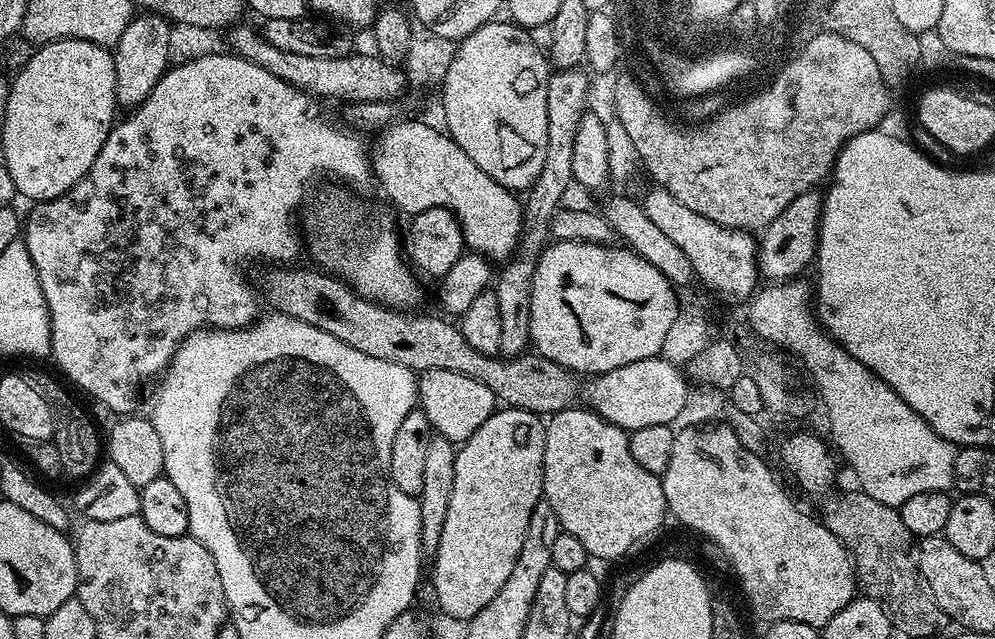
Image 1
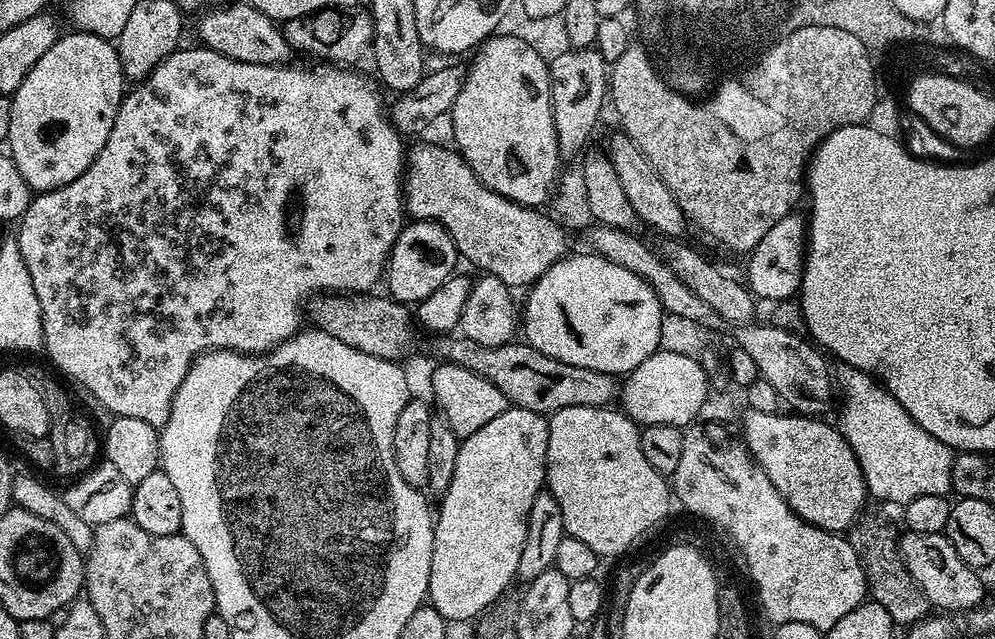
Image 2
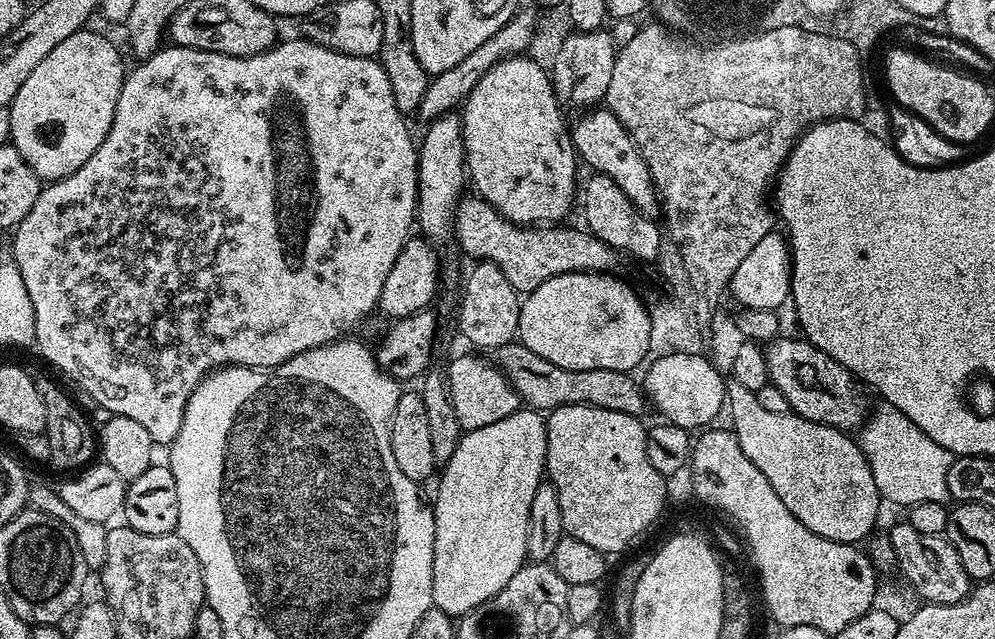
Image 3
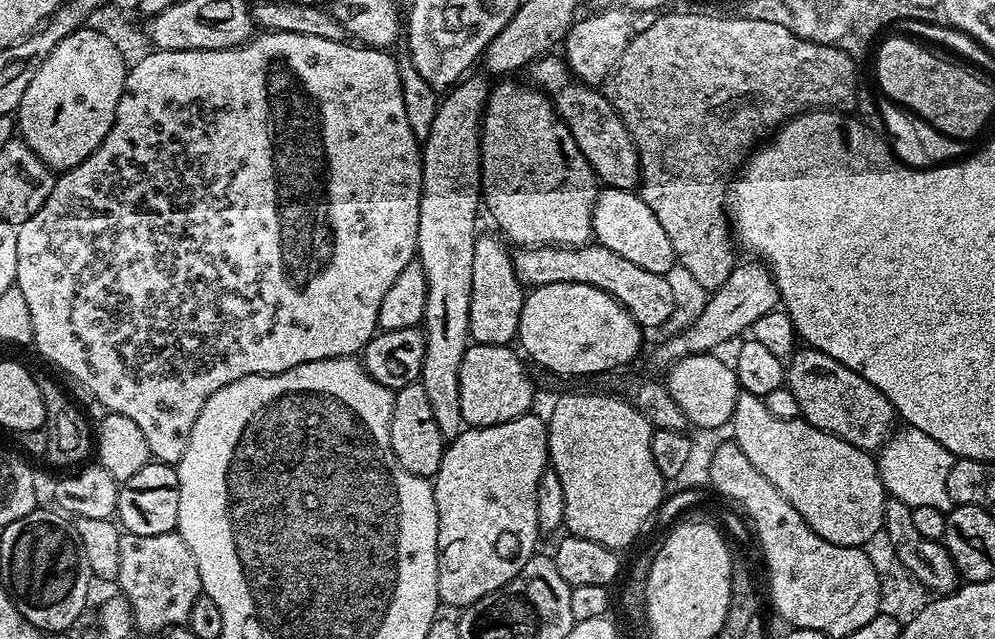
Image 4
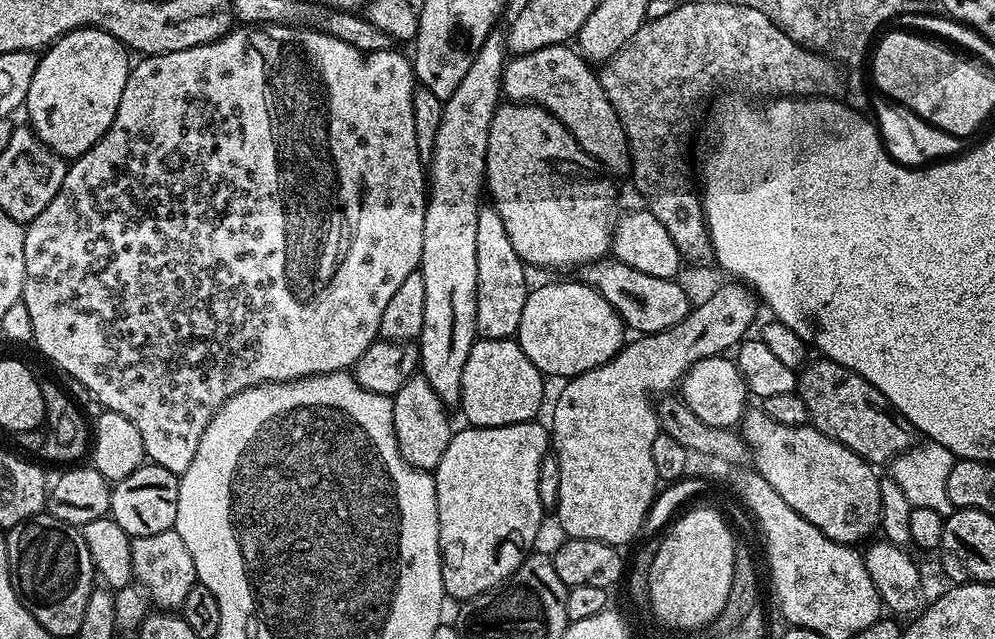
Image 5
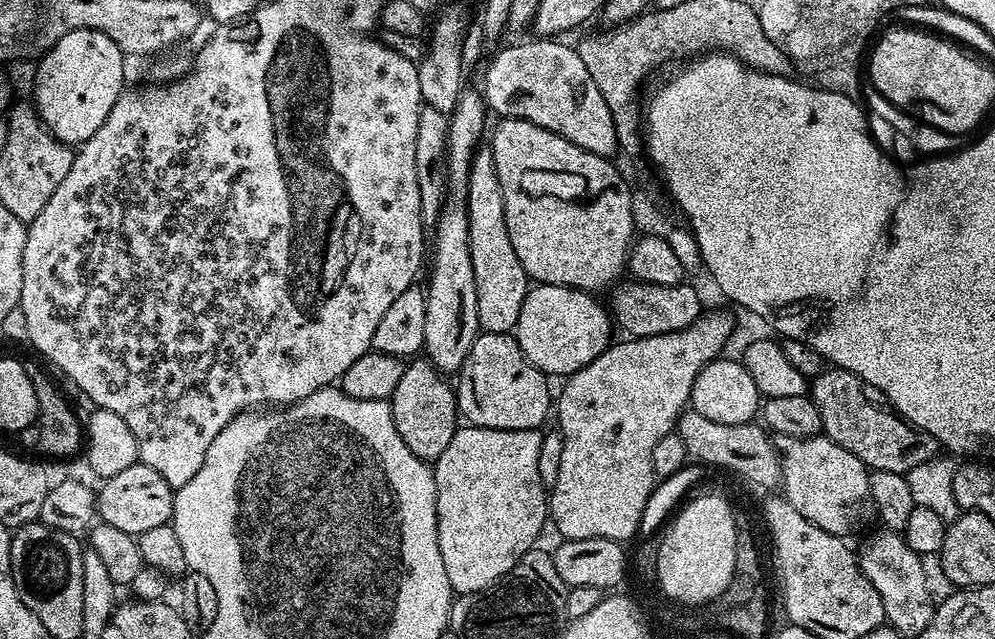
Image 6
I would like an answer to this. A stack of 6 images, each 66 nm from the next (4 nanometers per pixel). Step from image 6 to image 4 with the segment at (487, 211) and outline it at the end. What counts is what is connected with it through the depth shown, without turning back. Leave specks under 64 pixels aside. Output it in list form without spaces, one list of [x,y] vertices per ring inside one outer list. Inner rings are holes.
[[[480,234],[474,242],[474,278],[470,281],[468,334],[478,344],[511,345],[520,331],[526,288],[514,270],[513,253],[509,245],[499,235],[496,236]]]

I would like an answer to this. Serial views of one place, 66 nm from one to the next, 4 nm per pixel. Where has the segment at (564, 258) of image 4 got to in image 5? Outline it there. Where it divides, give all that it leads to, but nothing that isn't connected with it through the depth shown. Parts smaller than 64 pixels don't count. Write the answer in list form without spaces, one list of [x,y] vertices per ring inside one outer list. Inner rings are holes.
[[[615,258],[596,260],[579,269],[579,279],[588,284],[620,315],[633,333],[647,334],[661,332],[686,318],[690,311],[690,303],[686,290],[679,285],[677,279],[654,278],[654,274],[642,274],[642,270],[634,270],[634,266],[626,266]]]

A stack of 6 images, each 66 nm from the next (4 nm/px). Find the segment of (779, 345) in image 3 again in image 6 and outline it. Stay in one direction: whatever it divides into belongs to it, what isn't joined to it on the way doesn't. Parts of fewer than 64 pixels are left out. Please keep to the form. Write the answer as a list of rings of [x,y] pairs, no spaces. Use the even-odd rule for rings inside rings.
[[[835,366],[826,368],[819,375],[813,377],[808,394],[818,407],[822,417],[823,433],[848,452],[852,452],[873,471],[882,469],[890,470],[891,473],[902,472],[907,474],[914,466],[935,459],[939,453],[939,444],[932,435],[920,428],[913,427],[892,407],[886,396],[876,386],[870,385],[852,371]]]

